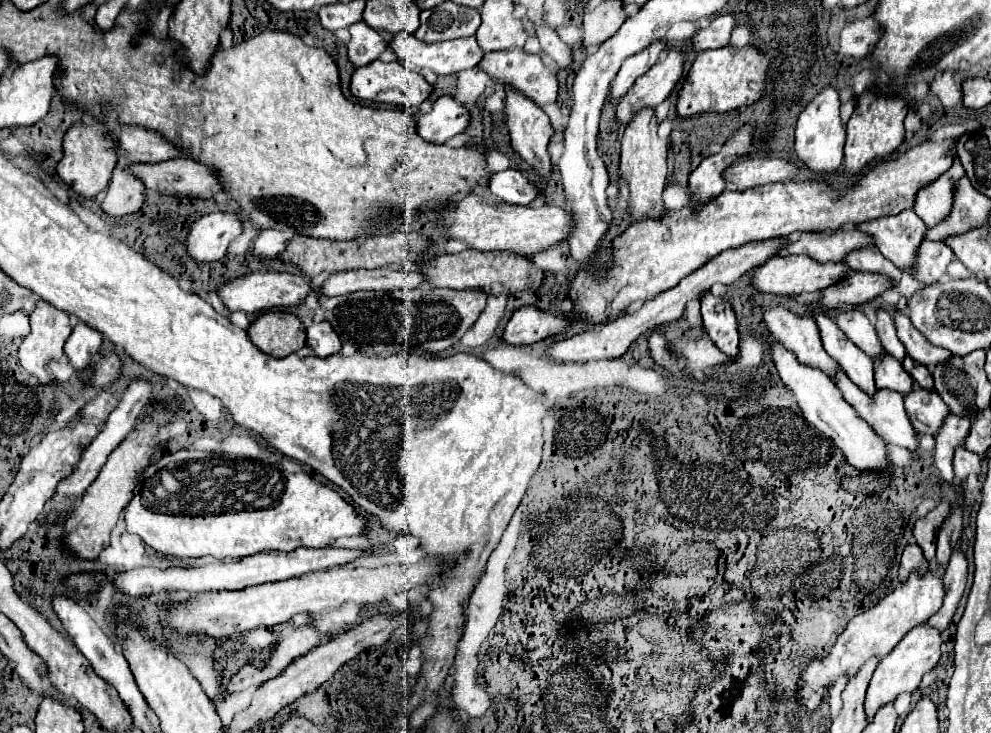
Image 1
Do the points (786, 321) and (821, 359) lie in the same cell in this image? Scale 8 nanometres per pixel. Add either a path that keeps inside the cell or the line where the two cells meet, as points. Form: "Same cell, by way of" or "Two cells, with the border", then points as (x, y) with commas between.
Same cell, by way of (800, 345)

